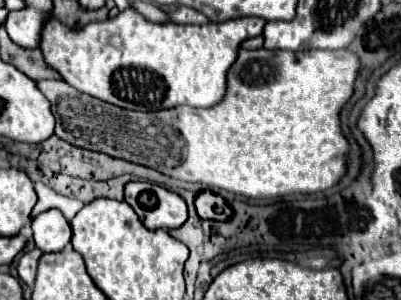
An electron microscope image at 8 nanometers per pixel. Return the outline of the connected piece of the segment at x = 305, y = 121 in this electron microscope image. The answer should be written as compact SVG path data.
M238 51L238 59L228 69L224 99L208 109L192 109L178 105L152 113L128 111L110 103L98 101L90 95L74 91L64 81L44 79L36 81L38 89L52 103L56 117L54 133L82 149L100 151L130 163L138 163L170 175L180 181L198 181L230 193L266 199L290 193L316 193L330 189L346 171L348 143L340 133L338 109L352 95L358 73L358 59L350 51Z

